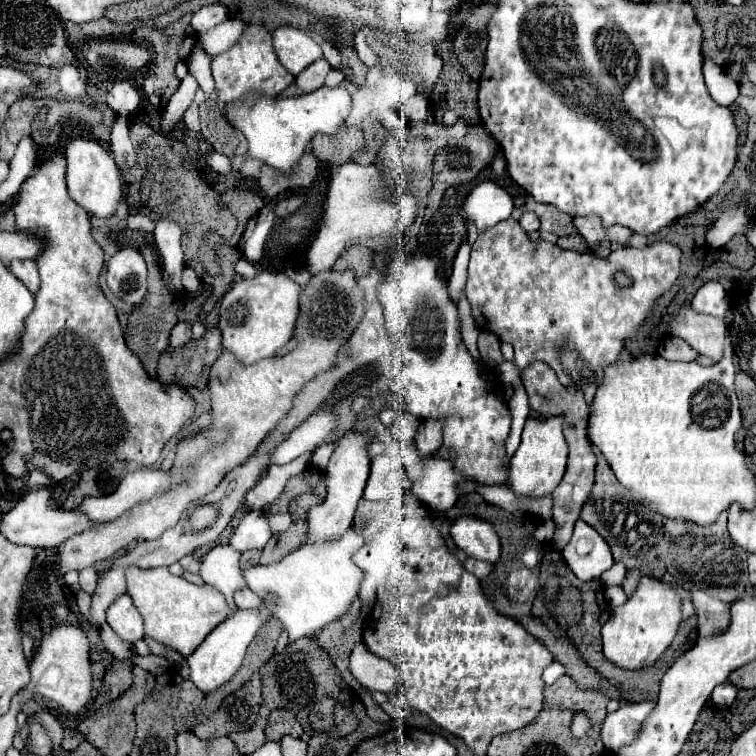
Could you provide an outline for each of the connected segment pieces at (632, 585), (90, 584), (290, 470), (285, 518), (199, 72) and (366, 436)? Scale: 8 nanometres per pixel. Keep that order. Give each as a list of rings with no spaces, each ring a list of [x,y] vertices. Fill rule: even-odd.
[[[634,567],[634,569],[630,569],[630,571],[628,571],[626,581],[622,583],[622,587],[624,587],[626,595],[632,595],[632,593],[636,591],[638,581],[640,581],[640,577],[642,577],[642,575],[644,575],[644,569],[638,569],[638,567]]]
[[[86,567],[84,571],[80,571],[80,587],[88,595],[92,591],[96,591],[96,571],[94,571],[94,567]]]
[[[304,453],[304,457],[298,457],[294,463],[288,465],[272,465],[268,473],[248,491],[246,505],[248,509],[264,509],[264,505],[272,503],[286,487],[288,479],[294,475],[300,475],[312,461],[312,453]]]
[[[270,515],[268,523],[270,523],[270,527],[272,527],[274,533],[282,533],[282,531],[288,529],[288,525],[292,523],[292,519],[290,519],[290,515]]]
[[[192,49],[190,55],[186,57],[186,65],[190,67],[190,73],[196,77],[200,89],[206,95],[214,93],[214,79],[210,71],[210,57],[202,49]]]
[[[364,429],[364,433],[356,433],[356,437],[344,437],[344,441],[340,441],[340,449],[334,449],[326,467],[328,495],[322,505],[316,505],[308,511],[308,537],[304,539],[304,545],[322,541],[326,537],[336,539],[348,529],[348,525],[352,525],[356,505],[362,499],[362,491],[370,475],[370,457],[366,447],[372,441],[374,441],[374,435]]]

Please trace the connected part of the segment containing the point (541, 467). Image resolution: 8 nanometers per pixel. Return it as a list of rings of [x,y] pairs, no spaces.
[[[530,415],[526,419],[522,443],[514,453],[514,457],[510,459],[510,489],[516,493],[516,497],[534,497],[534,499],[546,497],[562,481],[568,457],[568,447],[562,435],[562,423],[564,423],[562,417],[546,419],[542,415]]]

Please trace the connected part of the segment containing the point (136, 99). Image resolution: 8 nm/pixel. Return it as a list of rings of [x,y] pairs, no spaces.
[[[122,79],[122,81],[116,81],[112,85],[112,89],[108,91],[108,97],[106,97],[106,103],[110,109],[114,109],[118,115],[130,115],[132,111],[136,111],[136,107],[140,105],[140,95],[138,95],[138,89]]]

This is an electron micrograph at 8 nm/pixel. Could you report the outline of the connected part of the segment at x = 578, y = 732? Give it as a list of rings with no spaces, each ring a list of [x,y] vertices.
[[[576,713],[574,721],[572,721],[572,735],[574,735],[574,737],[582,737],[582,735],[588,733],[588,729],[590,729],[588,717],[586,717],[584,713]]]

